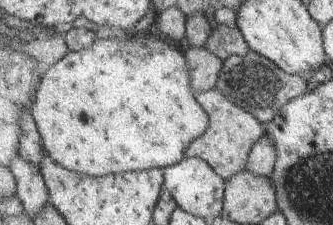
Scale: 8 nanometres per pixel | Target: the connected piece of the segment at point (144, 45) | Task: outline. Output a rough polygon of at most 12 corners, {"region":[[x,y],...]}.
{"region":[[98,39],[30,106],[53,161],[165,170],[207,133],[186,46]]}

